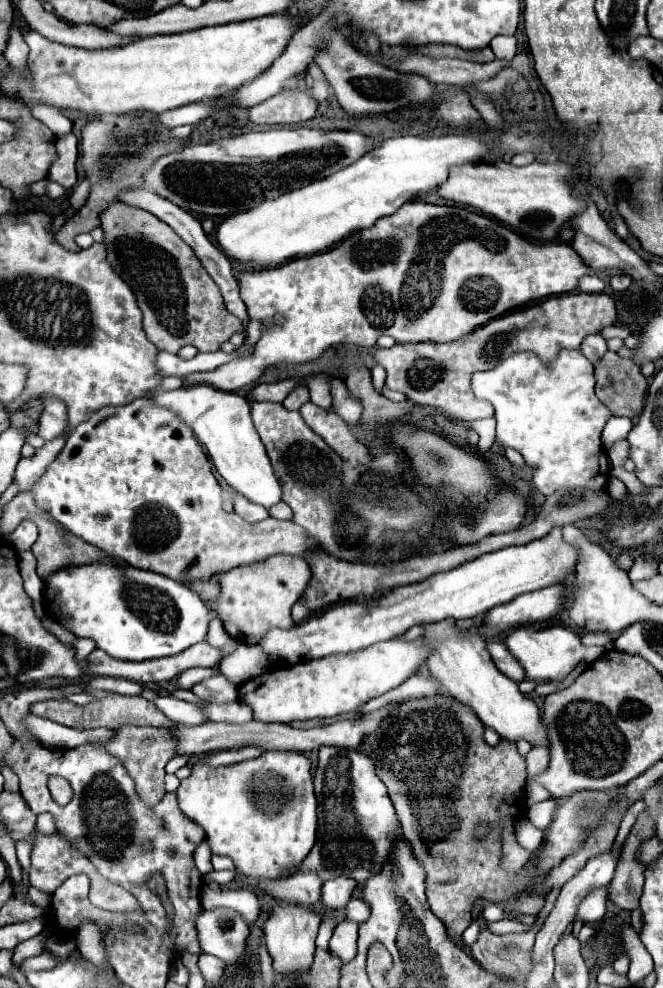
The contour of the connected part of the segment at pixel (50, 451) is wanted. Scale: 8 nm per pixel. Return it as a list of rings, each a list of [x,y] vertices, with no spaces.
[[[66,437],[48,441],[38,453],[30,459],[20,459],[16,473],[14,473],[14,483],[18,485],[18,491],[30,491],[34,483],[40,479],[40,475],[46,471],[46,467],[54,461],[54,457],[62,451],[66,445]]]

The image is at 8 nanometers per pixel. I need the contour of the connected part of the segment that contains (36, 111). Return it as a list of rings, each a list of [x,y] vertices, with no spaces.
[[[34,105],[31,113],[39,118],[53,132],[56,137],[68,135],[72,131],[72,123],[68,117],[64,117],[59,109],[47,105]]]

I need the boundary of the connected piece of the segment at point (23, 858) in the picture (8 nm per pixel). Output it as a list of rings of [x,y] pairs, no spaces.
[[[18,841],[16,843],[16,849],[18,849],[18,861],[24,869],[28,869],[28,857],[30,857],[30,851],[32,851],[32,845],[28,841]]]

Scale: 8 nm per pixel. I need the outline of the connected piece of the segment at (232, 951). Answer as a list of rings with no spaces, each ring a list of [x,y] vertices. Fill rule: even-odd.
[[[202,909],[196,919],[198,943],[202,953],[220,957],[226,963],[242,961],[248,925],[240,913],[232,909]]]

